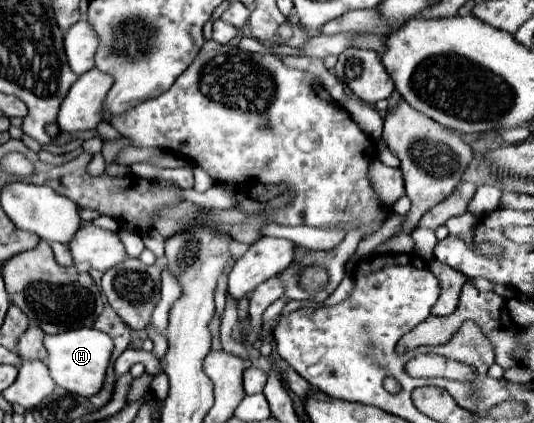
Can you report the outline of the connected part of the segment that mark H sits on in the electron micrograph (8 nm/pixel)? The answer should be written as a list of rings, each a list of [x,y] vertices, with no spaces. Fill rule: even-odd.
[[[88,327],[70,329],[56,335],[44,335],[44,347],[48,351],[46,365],[56,385],[82,397],[90,397],[98,393],[98,389],[104,383],[104,373],[106,373],[110,353],[112,353],[112,339],[106,333],[88,329]]]

